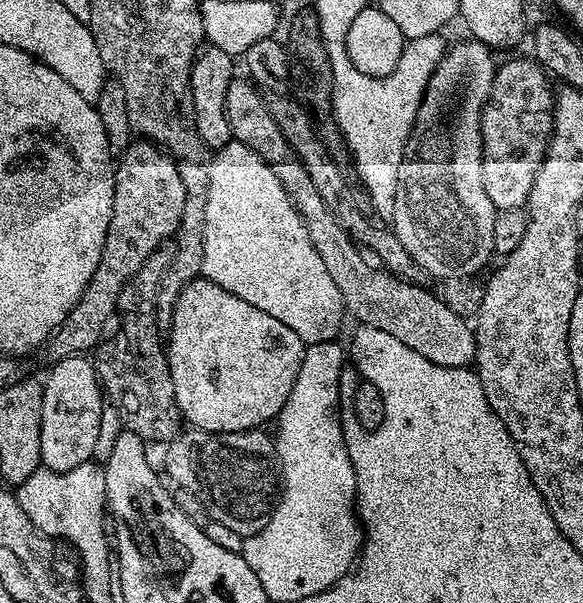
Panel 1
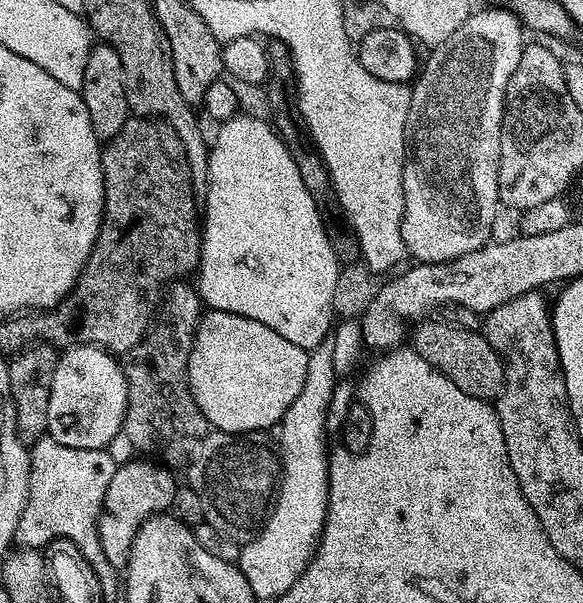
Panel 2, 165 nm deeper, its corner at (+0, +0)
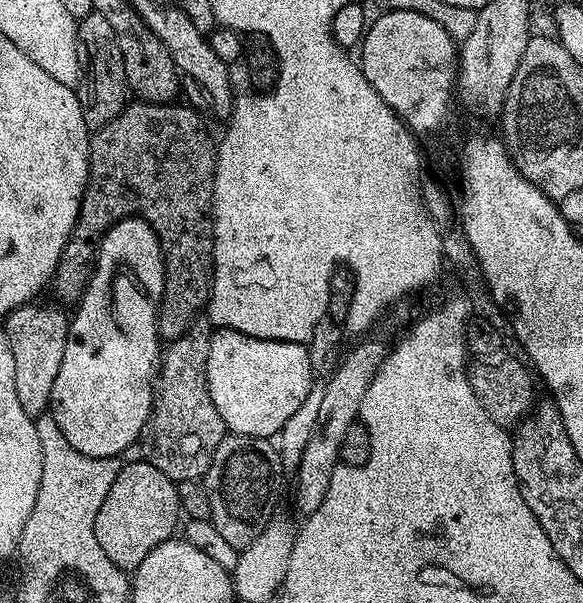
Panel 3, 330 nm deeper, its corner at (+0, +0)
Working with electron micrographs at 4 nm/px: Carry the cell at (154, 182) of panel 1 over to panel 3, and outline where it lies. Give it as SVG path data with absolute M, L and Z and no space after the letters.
M129 102L118 114L118 118L111 120L106 126L95 129L88 141L88 184L84 188L84 197L78 210L78 218L74 222L74 230L62 250L62 258L56 267L56 275L50 281L50 288L56 291L55 299L64 306L75 306L79 304L82 294L88 285L88 279L92 276L92 266L96 262L96 249L100 240L108 230L115 226L119 220L127 220L130 216L139 216L154 230L154 234L160 240L160 249L164 255L164 297L160 299L160 310L158 323L160 326L161 341L171 342L177 340L183 332L188 329L201 315L200 312L208 304L212 296L214 285L212 283L212 251L214 250L214 238L212 237L212 191L214 190L214 174L216 173L216 148L214 140L208 137L204 129L204 120L195 107L184 102L173 102L170 104L150 104L147 102Z

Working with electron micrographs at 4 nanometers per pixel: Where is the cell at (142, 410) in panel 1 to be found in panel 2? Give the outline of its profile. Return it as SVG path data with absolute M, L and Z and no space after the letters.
M176 282L167 289L162 300L162 316L164 320L157 319L148 333L126 354L122 367L124 377L128 383L128 405L124 415L123 435L137 448L137 453L148 458L158 458L161 465L172 470L183 469L189 463L190 457L198 450L210 431L210 425L202 410L198 410L198 402L194 402L192 391L188 389L188 363L190 350L194 346L196 331L200 325L202 315L202 301L199 291L192 288L188 282Z

